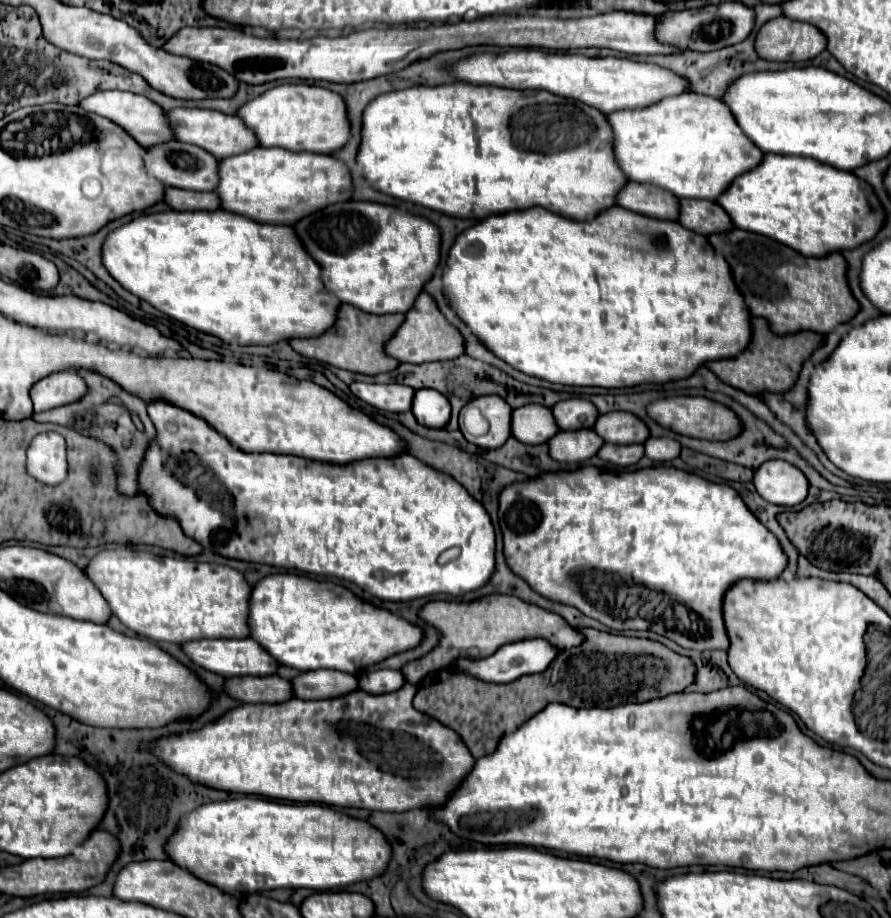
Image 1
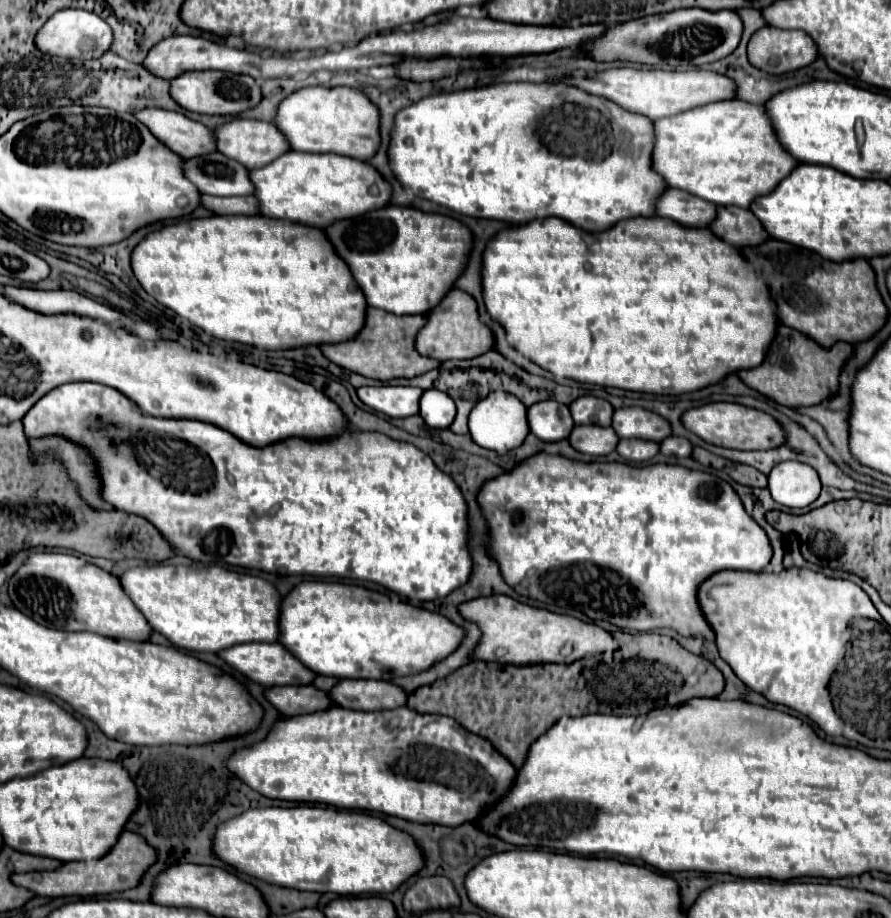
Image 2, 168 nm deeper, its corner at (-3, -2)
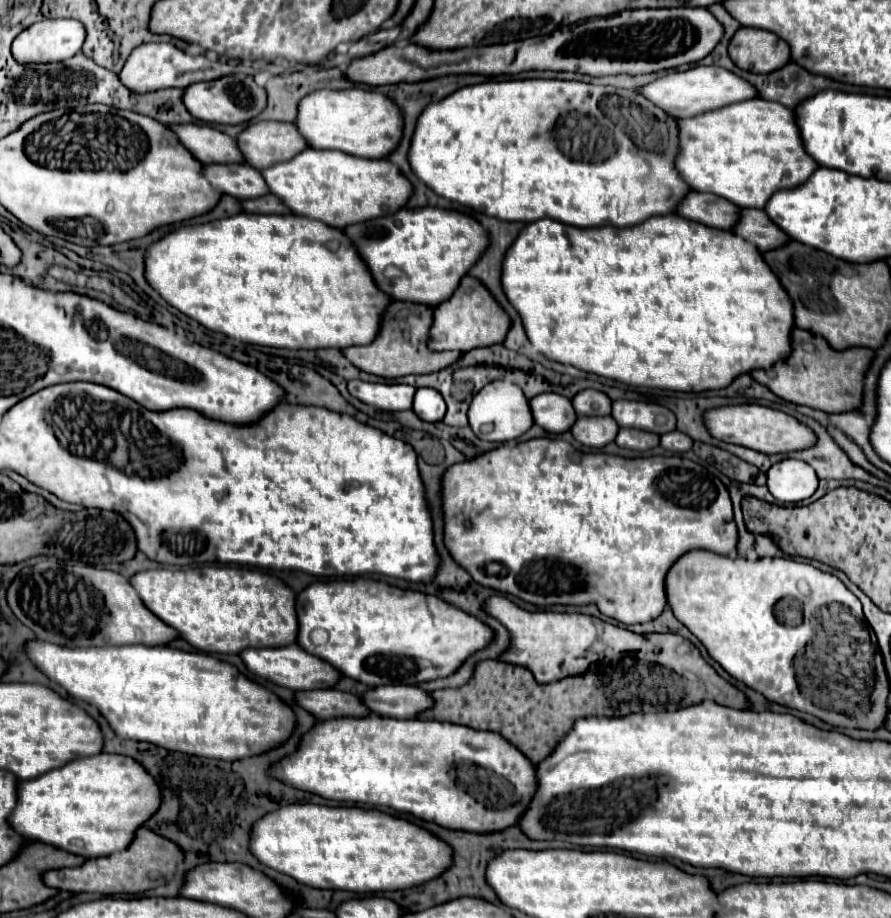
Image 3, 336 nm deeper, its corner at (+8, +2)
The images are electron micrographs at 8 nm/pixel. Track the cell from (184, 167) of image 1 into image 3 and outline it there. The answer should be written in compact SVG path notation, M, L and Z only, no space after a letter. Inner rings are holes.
M204 164L202 172L216 190L240 200L268 192L262 174L248 164Z

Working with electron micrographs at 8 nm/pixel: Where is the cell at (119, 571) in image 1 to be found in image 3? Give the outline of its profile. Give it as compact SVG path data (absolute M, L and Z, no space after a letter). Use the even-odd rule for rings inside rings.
M205 565L191 568L159 567L144 570L130 578L130 584L140 594L142 602L164 624L172 626L182 640L208 654L238 654L248 646L286 646L296 642L298 622L294 612L296 594L278 578L260 574L250 568L234 568L234 565Z

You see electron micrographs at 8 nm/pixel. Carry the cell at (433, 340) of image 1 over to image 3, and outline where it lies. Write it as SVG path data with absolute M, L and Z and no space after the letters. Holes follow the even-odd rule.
M464 276L454 294L434 308L434 322L428 334L430 350L458 350L468 352L472 348L500 344L510 328L510 318L494 302L490 292L472 276Z

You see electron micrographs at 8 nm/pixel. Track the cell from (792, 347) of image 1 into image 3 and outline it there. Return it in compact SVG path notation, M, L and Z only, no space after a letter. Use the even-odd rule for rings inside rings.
M792 328L790 334L792 352L784 362L776 362L768 370L752 370L750 376L770 388L782 400L810 406L828 414L854 410L860 404L860 382L870 366L874 350L870 348L846 348L832 350L822 336L810 334L800 328Z

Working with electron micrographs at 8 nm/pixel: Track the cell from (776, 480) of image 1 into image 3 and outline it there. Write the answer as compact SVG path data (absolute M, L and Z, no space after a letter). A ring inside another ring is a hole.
M786 458L776 462L768 472L768 490L778 502L800 502L810 498L818 488L816 472L802 460Z

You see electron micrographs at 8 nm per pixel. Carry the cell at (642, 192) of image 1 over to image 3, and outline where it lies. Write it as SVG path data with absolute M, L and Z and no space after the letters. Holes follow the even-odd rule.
M692 190L678 202L676 214L682 214L682 218L690 218L694 222L702 222L704 226L710 226L710 228L730 230L732 224L736 222L738 206L714 194Z

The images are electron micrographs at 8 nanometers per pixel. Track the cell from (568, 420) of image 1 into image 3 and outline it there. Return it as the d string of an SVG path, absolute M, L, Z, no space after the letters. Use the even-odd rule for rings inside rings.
M582 390L572 398L578 416L608 416L610 404L610 398L598 390Z

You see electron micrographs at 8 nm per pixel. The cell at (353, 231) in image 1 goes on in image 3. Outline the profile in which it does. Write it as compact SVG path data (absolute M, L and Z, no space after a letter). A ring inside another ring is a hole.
M416 208L416 210L398 210L388 216L378 216L366 222L358 222L344 228L344 234L356 246L360 258L368 266L374 284L386 292L390 300L396 302L422 302L430 306L438 306L450 298L452 290L458 286L460 278L470 270L470 266L480 258L480 254L488 246L486 230L470 216L460 214L456 210L442 210L442 208Z

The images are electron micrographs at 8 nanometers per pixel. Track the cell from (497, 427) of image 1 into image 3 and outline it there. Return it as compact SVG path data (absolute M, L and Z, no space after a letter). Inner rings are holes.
M498 380L498 382L490 382L488 386L484 386L470 402L468 408L468 422L472 432L486 442L508 442L514 440L518 436L522 436L534 422L532 422L532 414L530 414L530 406L526 396L522 394L522 390L516 384Z

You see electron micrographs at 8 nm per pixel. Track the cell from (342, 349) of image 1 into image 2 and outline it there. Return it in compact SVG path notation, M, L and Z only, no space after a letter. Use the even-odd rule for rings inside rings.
M369 308L367 324L355 340L341 342L341 344L325 344L325 346L321 346L321 350L331 362L339 364L345 370L367 376L367 378L375 378L375 380L383 380L383 382L393 380L393 378L415 378L419 374L425 374L425 372L441 366L441 362L437 362L433 358L423 358L415 350L417 332L425 326L425 322L427 322L425 314L397 316L397 314L379 310L379 308Z

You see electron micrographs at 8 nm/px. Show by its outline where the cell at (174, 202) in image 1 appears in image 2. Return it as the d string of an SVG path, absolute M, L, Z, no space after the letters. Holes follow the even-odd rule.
M203 196L201 204L215 214L245 214L255 216L261 214L259 202L255 196L237 196L237 198L217 198L217 196Z

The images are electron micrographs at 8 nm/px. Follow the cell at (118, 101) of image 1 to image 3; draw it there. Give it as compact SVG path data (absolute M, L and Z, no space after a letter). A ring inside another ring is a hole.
M182 124L182 126L168 126L168 128L174 130L174 134L178 134L182 146L186 146L186 150L190 150L194 158L198 158L198 162L202 164L242 162L242 156L236 148L236 140L212 126Z

